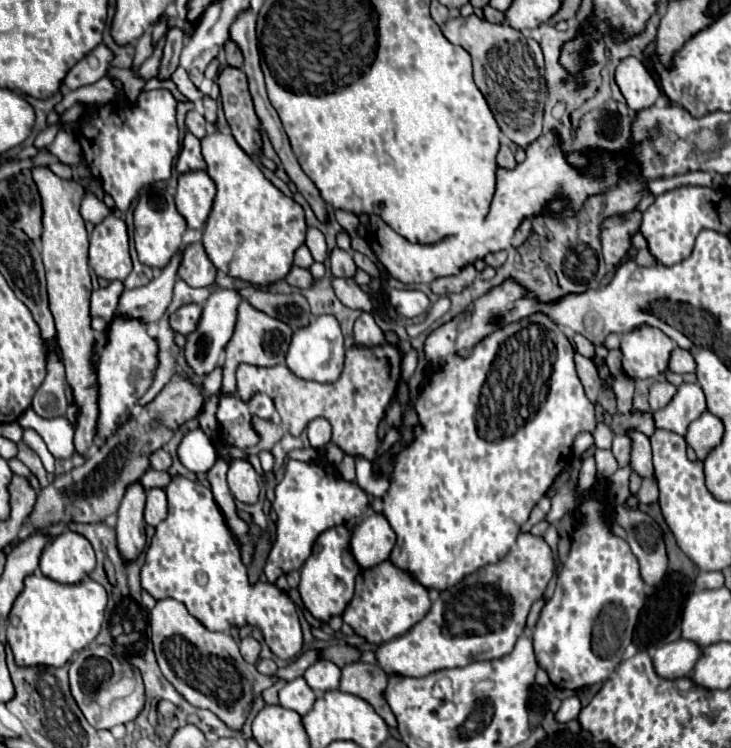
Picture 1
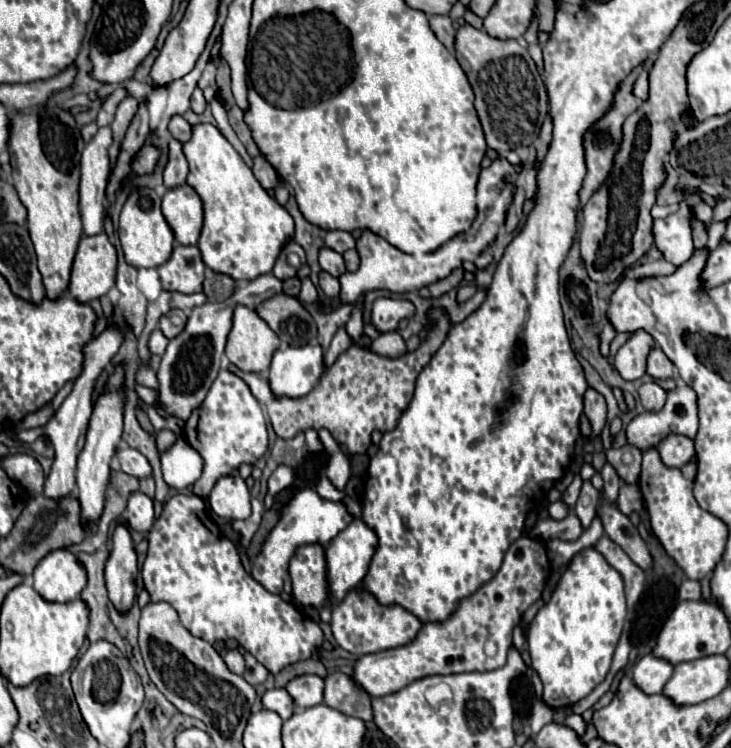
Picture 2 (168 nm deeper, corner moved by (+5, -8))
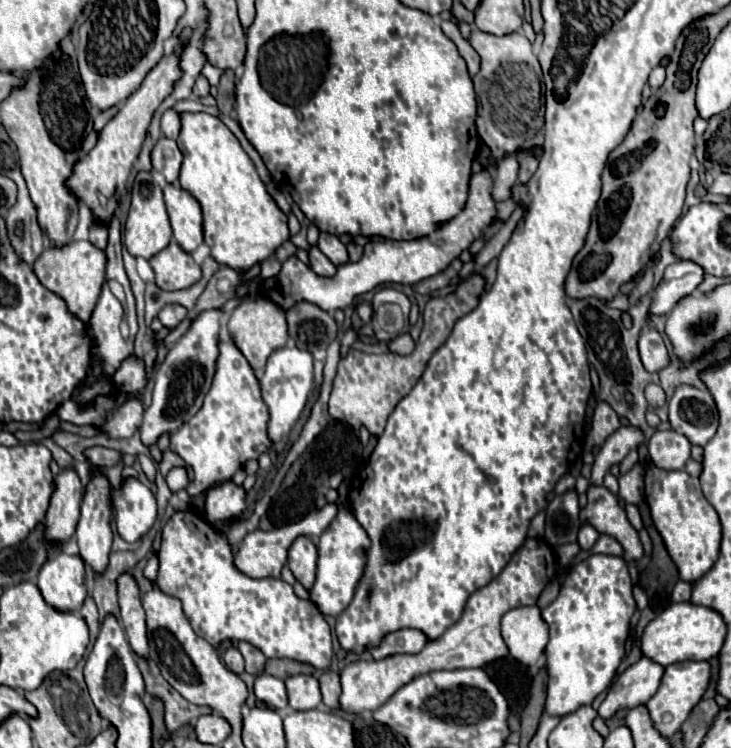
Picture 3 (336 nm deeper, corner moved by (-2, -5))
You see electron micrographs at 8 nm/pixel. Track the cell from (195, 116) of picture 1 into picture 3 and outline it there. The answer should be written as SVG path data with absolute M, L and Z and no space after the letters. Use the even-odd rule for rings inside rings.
M166 110L162 114L162 120L160 120L160 130L162 130L162 134L166 138L176 140L178 138L178 132L180 132L180 116L178 116L178 112Z

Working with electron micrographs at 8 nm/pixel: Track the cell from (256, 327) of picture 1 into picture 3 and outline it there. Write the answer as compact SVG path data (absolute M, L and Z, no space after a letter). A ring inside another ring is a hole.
M262 296L244 298L236 306L236 310L232 312L230 322L228 322L228 330L230 330L230 336L234 338L236 346L246 356L246 360L250 362L250 366L254 368L254 371L263 371L264 366L266 366L266 358L270 356L270 352L276 350L276 348L286 346L286 340L288 340L288 328L286 328L284 310L278 308L276 304L272 304L270 300L262 298Z

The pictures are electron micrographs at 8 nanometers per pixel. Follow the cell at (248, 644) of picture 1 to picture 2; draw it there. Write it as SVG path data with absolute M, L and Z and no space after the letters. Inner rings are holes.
M237 649L227 651L227 655L225 655L225 663L227 663L227 667L229 667L233 673L243 675L243 671L245 671L245 659L243 659L243 655L241 655Z

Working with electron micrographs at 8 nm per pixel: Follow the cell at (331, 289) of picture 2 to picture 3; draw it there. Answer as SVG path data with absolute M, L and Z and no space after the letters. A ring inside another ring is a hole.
M312 246L308 250L308 260L310 260L310 268L320 274L320 276L334 276L336 266L318 250L318 246Z

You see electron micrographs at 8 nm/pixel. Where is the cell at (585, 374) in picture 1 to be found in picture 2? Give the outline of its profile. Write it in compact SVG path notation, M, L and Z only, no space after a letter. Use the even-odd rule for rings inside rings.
M587 389L585 391L585 397L583 397L583 403L585 403L585 415L587 419L591 421L591 427L593 427L593 437L601 433L603 425L605 425L605 415L607 415L607 405L605 405L605 399L601 393L597 393L595 389Z

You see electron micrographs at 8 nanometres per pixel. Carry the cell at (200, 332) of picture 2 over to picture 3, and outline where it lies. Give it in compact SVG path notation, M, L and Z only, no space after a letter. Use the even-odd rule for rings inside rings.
M206 310L194 322L188 334L184 334L168 352L166 360L160 364L152 390L152 404L144 410L144 420L140 426L140 438L144 446L154 446L162 434L176 432L186 420L190 420L204 402L210 390L216 358L218 358L218 316L220 310Z

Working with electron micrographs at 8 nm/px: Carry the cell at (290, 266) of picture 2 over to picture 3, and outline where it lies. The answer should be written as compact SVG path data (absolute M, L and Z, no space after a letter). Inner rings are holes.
M266 258L260 264L260 278L272 278L280 272L280 262L276 258Z

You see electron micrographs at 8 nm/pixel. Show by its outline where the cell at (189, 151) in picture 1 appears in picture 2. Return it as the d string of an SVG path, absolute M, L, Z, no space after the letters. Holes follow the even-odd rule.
M177 139L169 141L169 161L165 165L163 171L163 181L165 187L179 187L187 181L187 171L189 171L189 163L183 155L183 143L179 143Z

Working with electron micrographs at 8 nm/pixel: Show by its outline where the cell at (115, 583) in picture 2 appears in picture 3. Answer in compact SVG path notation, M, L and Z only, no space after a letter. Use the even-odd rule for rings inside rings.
M122 574L118 578L118 600L120 600L120 622L126 630L130 648L134 654L148 660L148 638L146 638L146 622L144 608L140 600L140 590L132 576Z

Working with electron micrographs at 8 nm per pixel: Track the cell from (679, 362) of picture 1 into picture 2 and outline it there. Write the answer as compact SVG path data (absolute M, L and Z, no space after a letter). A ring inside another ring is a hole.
M655 347L647 359L647 373L655 379L671 379L675 375L675 365L659 347Z

